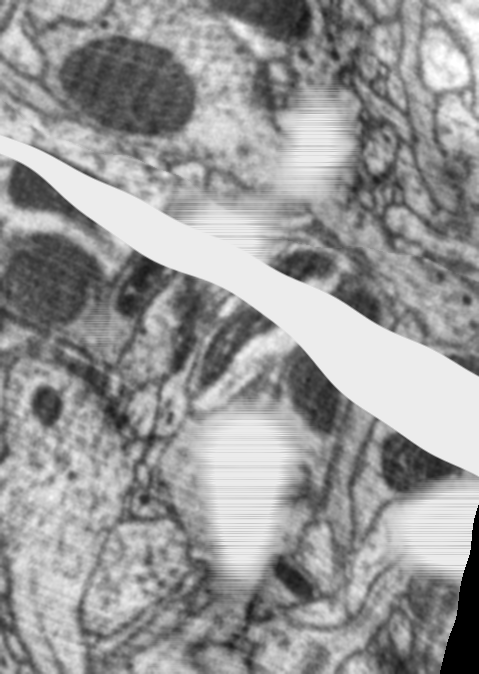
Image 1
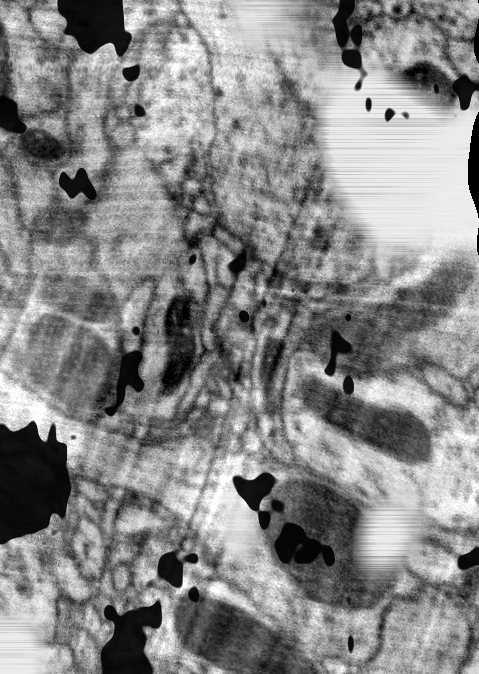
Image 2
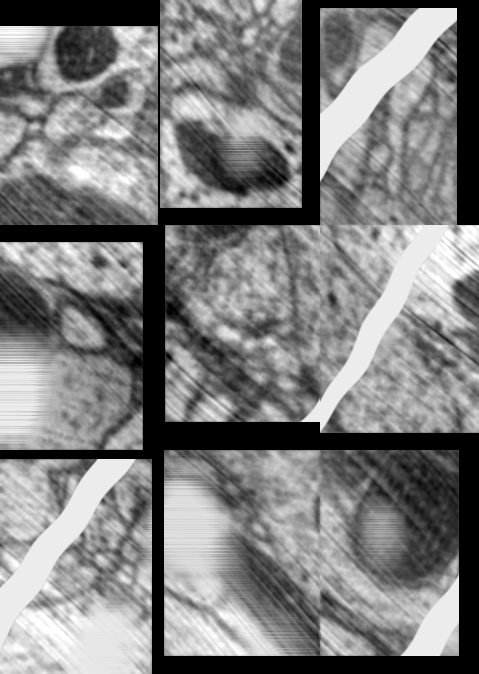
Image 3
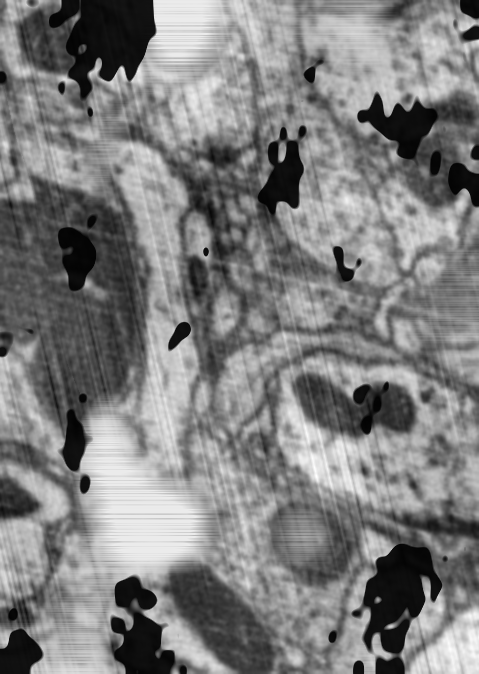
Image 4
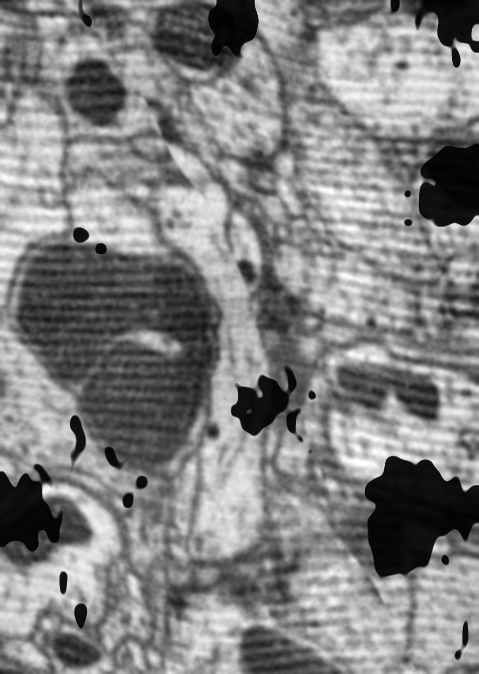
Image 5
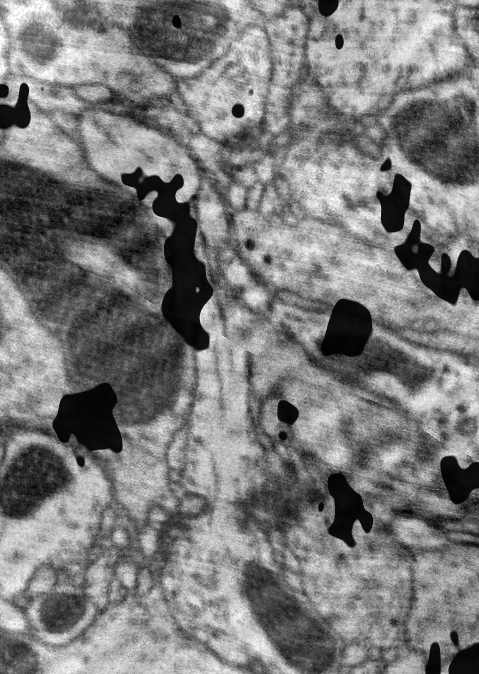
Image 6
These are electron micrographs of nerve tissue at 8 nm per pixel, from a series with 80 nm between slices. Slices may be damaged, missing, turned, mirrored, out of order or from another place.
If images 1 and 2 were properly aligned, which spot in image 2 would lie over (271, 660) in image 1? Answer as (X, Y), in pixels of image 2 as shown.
(30, 49)

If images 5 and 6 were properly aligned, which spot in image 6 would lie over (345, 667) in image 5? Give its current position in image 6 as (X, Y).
(329, 622)

